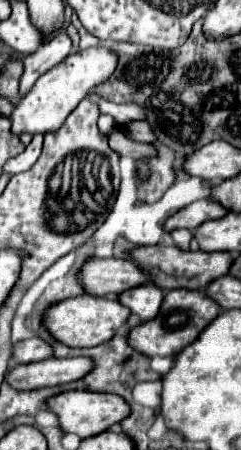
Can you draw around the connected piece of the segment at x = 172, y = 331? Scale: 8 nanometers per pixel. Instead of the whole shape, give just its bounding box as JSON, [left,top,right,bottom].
[129,290,221,356]

